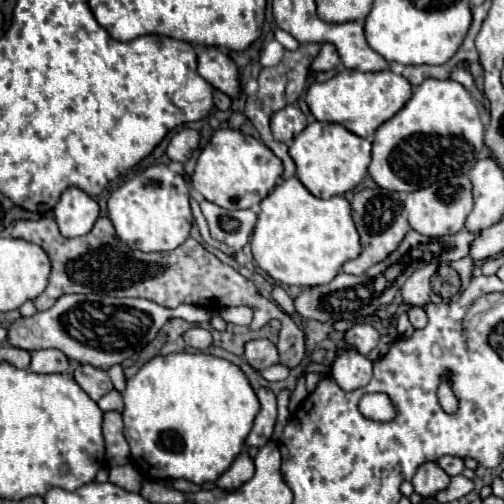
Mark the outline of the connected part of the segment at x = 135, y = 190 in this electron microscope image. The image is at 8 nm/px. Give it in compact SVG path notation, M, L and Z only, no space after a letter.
M155 165L145 169L145 173L133 177L131 181L127 181L125 185L121 185L119 189L115 189L109 197L109 219L117 231L117 237L127 243L131 249L139 249L139 251L171 251L175 247L179 247L191 231L191 223L193 223L193 215L191 215L191 207L189 207L189 185L183 179L183 175L171 171L167 165Z

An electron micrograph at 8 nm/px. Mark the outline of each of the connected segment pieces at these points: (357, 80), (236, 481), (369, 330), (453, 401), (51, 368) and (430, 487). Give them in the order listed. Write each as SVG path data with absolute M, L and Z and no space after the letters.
M341 69L333 79L313 83L307 89L305 103L309 105L309 111L317 121L339 123L349 131L353 131L355 135L371 139L377 127L387 119L391 119L409 99L411 99L411 83L405 77L391 73L389 69L375 73Z
M247 455L245 457L237 457L237 461L215 481L215 485L221 487L221 489L227 489L227 491L237 489L239 485L243 485L245 481L251 479L253 471L255 471L253 461Z
M369 323L353 325L353 327L345 333L345 341L351 343L351 345L355 345L361 355L365 355L365 353L369 353L371 349L375 349L377 343L379 343L379 337L381 337L379 331L377 331L373 325L369 325Z
M445 373L443 375L441 385L439 385L439 391L437 391L437 397L439 397L439 405L443 407L445 413L457 413L459 399L455 397L455 393L451 389L451 373Z
M41 349L31 353L33 373L65 373L69 369L69 359L59 349Z
M423 463L417 469L411 483L415 487L415 493L419 493L421 497L433 497L439 491L449 487L451 477L447 473L443 473L443 469L439 469L435 463Z

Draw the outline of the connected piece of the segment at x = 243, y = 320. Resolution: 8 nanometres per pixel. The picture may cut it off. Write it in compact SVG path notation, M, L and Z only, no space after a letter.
M235 307L235 309L221 309L217 315L221 315L221 319L225 319L227 323L235 323L235 325L251 325L251 309L247 307Z

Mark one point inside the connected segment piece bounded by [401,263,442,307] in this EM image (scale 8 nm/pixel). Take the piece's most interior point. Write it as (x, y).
(416, 291)

